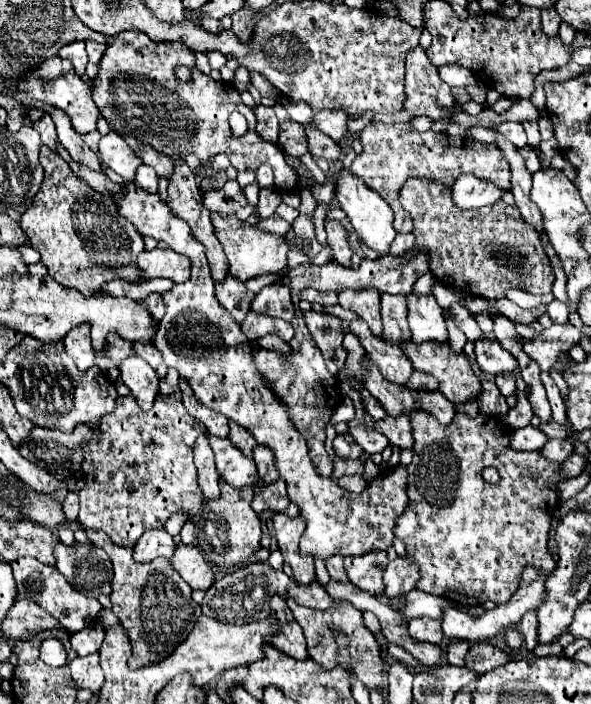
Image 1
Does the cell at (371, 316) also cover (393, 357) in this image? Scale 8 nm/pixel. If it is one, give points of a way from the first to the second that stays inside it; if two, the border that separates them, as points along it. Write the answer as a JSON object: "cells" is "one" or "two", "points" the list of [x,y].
{"cells":"two","points":[[358,317],[361,317],[365,322],[367,322],[369,328],[371,329],[371,332],[373,334],[376,334],[376,337],[382,335]]}

